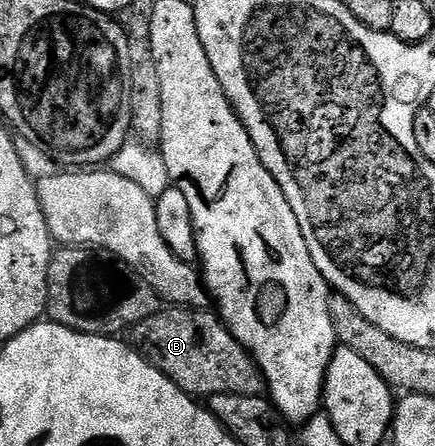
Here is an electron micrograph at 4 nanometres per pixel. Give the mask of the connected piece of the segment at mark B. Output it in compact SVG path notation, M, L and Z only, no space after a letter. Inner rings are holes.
M184 306L162 308L155 316L133 327L131 337L137 353L142 354L155 368L159 368L159 372L166 374L190 398L208 400L220 394L258 396L266 389L265 377L261 375L255 359L249 355L249 351L245 349L242 342L235 340L233 333L225 327L225 323L212 309Z

